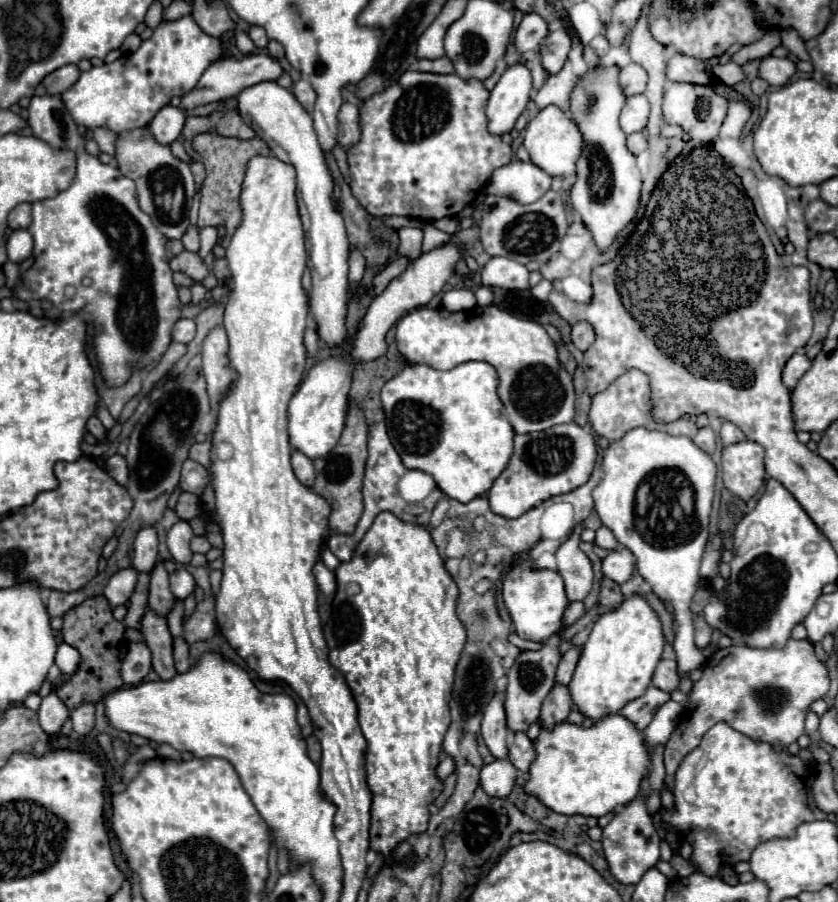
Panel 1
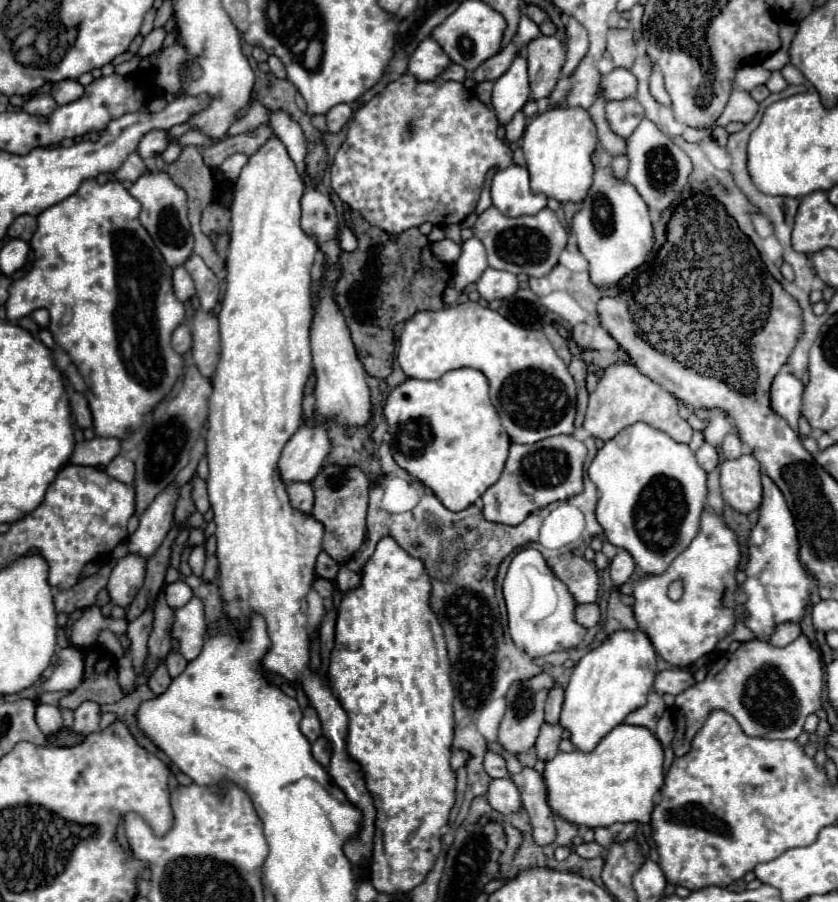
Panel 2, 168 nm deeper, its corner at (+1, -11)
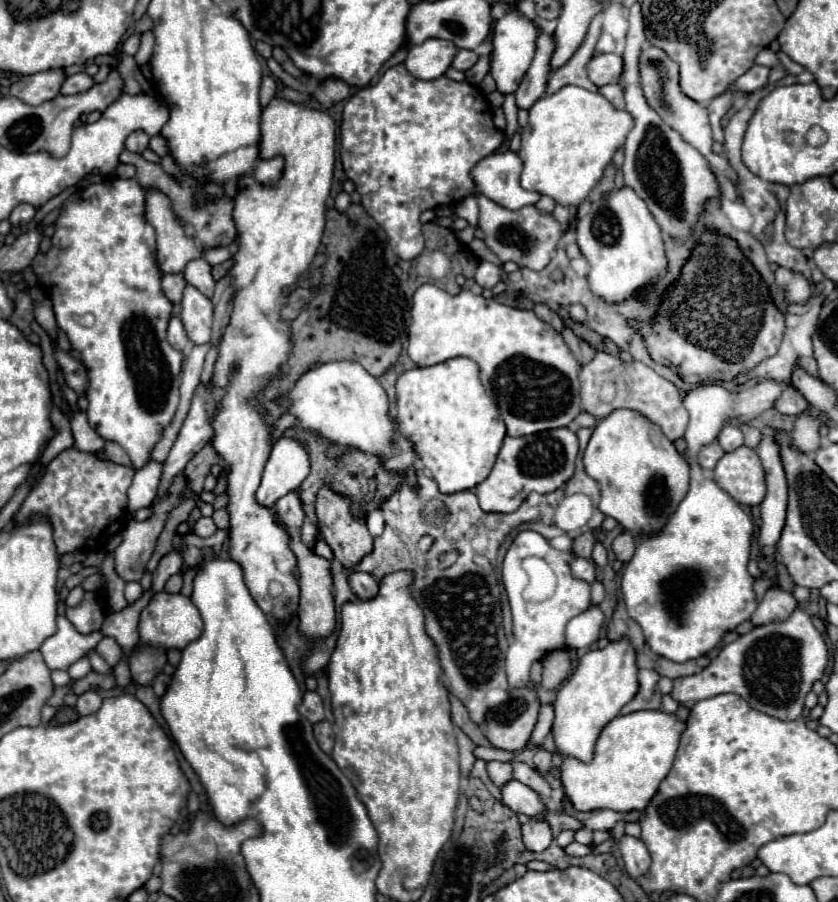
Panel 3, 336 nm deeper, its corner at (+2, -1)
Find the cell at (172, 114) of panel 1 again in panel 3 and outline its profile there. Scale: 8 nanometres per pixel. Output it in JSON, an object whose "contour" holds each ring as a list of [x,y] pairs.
{"contour":[[[142,130],[132,132],[128,136],[128,140],[126,140],[126,148],[130,152],[136,152],[136,154],[142,154],[148,148],[148,144],[150,144],[150,136],[146,132],[142,132]]]}

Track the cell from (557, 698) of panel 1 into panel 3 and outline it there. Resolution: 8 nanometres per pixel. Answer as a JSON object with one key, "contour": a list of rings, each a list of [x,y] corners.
{"contour":[[[538,746],[536,754],[534,754],[534,764],[536,764],[538,772],[548,772],[552,768],[552,752],[548,752],[542,746]]]}

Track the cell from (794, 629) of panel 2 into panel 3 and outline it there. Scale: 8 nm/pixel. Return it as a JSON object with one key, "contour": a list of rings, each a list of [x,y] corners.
{"contour":[[[776,586],[766,592],[764,600],[758,604],[750,622],[754,626],[766,626],[768,622],[782,622],[784,618],[790,618],[792,610],[796,608],[798,608],[798,602],[794,600],[794,596]]]}

